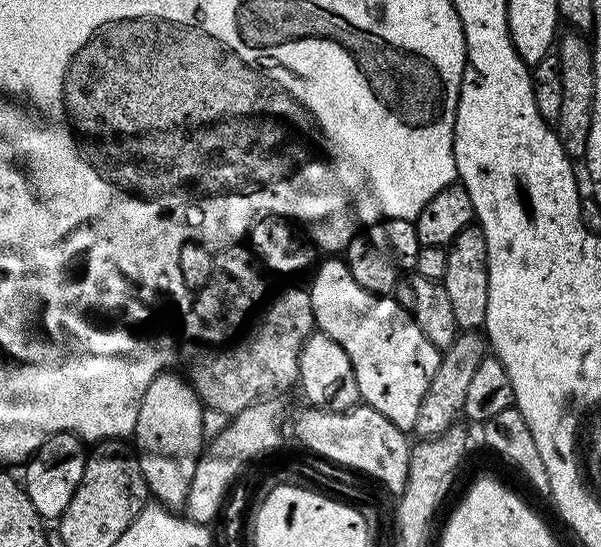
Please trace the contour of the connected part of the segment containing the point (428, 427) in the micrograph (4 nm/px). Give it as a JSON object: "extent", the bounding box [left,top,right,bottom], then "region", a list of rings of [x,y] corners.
{"extent":[414,330,486,437],"region":[[[468,330],[457,335],[456,341],[449,348],[443,349],[440,365],[430,382],[430,390],[426,392],[426,398],[422,400],[422,410],[418,410],[418,422],[414,429],[415,435],[420,435],[417,437],[441,436],[447,428],[453,427],[459,421],[456,419],[461,419],[469,383],[485,357],[486,340],[476,330]]]}

